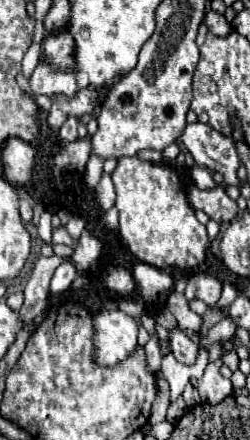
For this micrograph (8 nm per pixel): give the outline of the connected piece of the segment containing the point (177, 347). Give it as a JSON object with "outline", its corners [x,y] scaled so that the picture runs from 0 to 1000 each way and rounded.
{"outline":[[[716,745],[676,750],[676,786],[684,786],[692,809],[700,809],[724,827],[772,827],[788,800],[796,800],[788,782],[780,782],[740,755],[724,755]]]}

